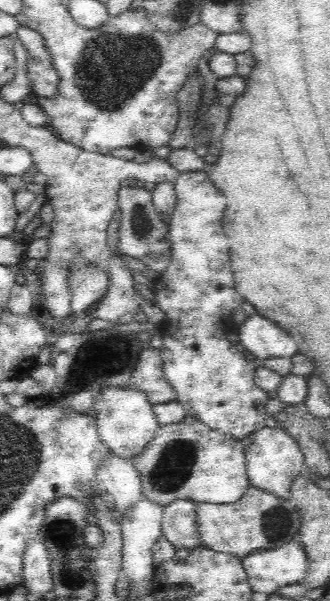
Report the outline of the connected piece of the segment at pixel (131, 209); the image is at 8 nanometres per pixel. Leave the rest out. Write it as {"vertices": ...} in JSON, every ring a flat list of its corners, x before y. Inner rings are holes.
{"vertices":[[141,184,133,187,121,187,118,193,118,209,122,218,119,227,119,255,129,255,140,259,147,265,153,276,159,275,171,259,171,243,168,237,168,223,163,222,152,203,152,194],[156,253,159,257,156,257]]}

